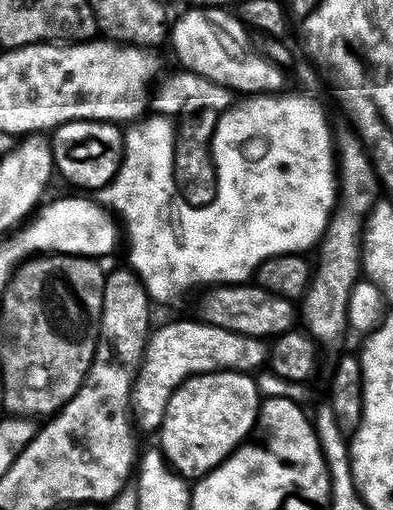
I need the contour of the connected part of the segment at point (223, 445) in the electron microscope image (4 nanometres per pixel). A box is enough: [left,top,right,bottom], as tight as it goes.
[159,372,263,478]

